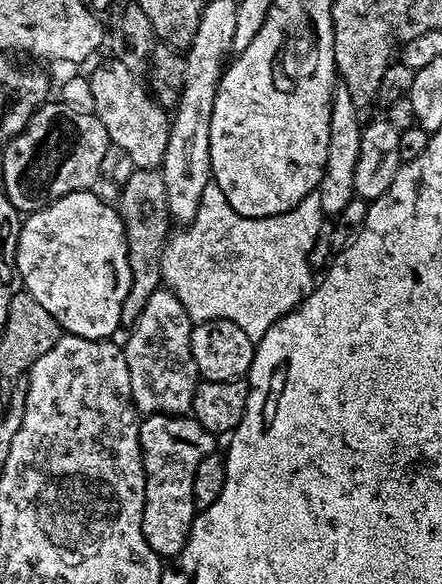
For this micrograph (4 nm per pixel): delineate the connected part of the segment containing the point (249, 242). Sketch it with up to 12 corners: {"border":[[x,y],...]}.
{"border":[[219,187],[164,243],[193,323],[254,343],[312,292],[319,192],[243,217]]}

